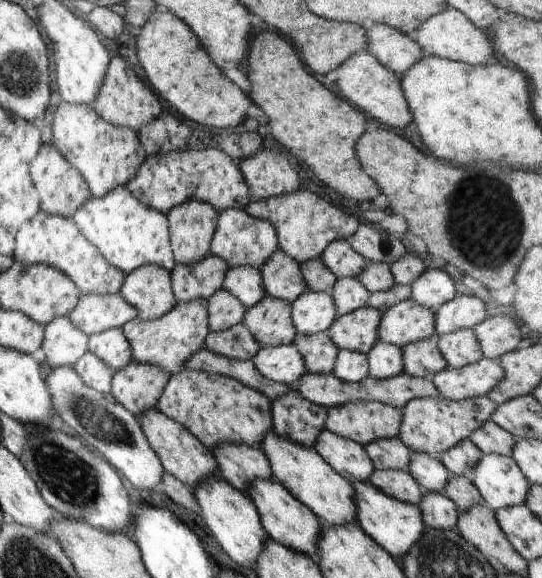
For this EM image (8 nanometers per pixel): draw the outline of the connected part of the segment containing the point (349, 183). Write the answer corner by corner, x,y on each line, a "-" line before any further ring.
265,31
257,35
251,43
249,51
249,79
251,79
251,101
259,105
265,115
271,119
273,137
295,153
295,157
303,159
313,173
327,186
333,188
344,197
355,201
372,201
382,193
380,187
361,169
356,156
356,143
365,132
366,115
354,107
345,98
337,97
327,87
323,87
300,60
299,53
281,35
273,31

